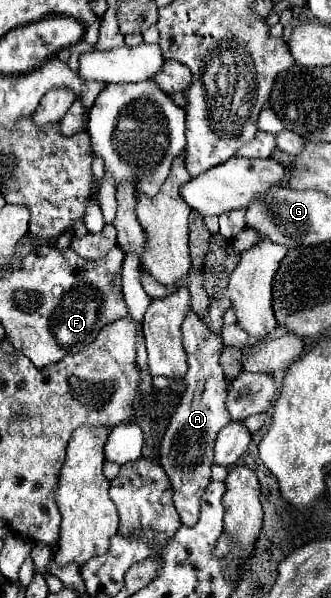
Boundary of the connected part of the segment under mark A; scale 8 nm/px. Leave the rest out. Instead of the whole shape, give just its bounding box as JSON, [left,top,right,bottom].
[159,310,231,526]

